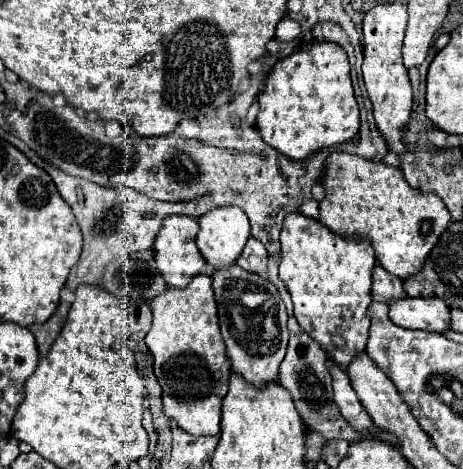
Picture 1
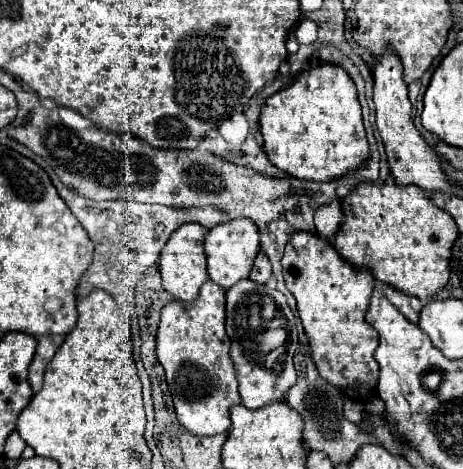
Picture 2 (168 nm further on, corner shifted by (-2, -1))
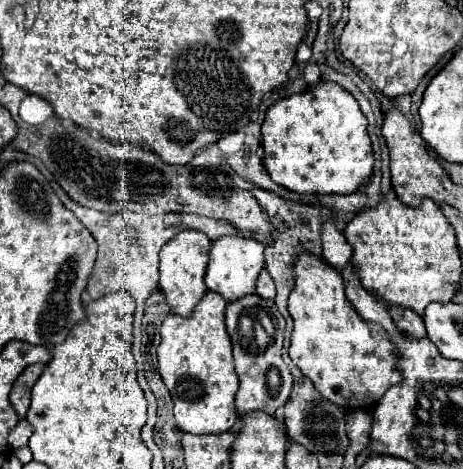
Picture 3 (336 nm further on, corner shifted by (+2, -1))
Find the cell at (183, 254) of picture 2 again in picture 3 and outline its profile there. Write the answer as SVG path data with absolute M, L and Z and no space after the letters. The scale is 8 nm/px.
M182 230L176 238L168 240L162 250L160 250L160 290L166 296L168 306L172 308L174 314L188 316L196 302L206 294L206 284L204 284L204 274L206 274L206 264L208 264L208 250L210 250L210 240L204 232L196 230Z

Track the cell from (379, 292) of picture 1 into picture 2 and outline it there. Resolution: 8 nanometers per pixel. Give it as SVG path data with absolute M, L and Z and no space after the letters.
M384 286L384 294L386 298L410 320L410 322L418 322L420 318L420 310L422 310L422 302L418 298L412 298L412 296L406 296L402 294L400 290L392 288L392 286Z

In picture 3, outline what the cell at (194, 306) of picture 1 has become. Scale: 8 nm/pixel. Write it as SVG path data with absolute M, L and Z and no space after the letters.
M206 292L190 316L168 314L160 326L162 342L158 346L158 370L166 388L172 394L176 426L182 432L218 434L218 432L228 432L236 422L234 394L238 390L238 376L234 372L234 362L232 362L232 344L224 326L224 310L226 310L226 300L216 292Z

